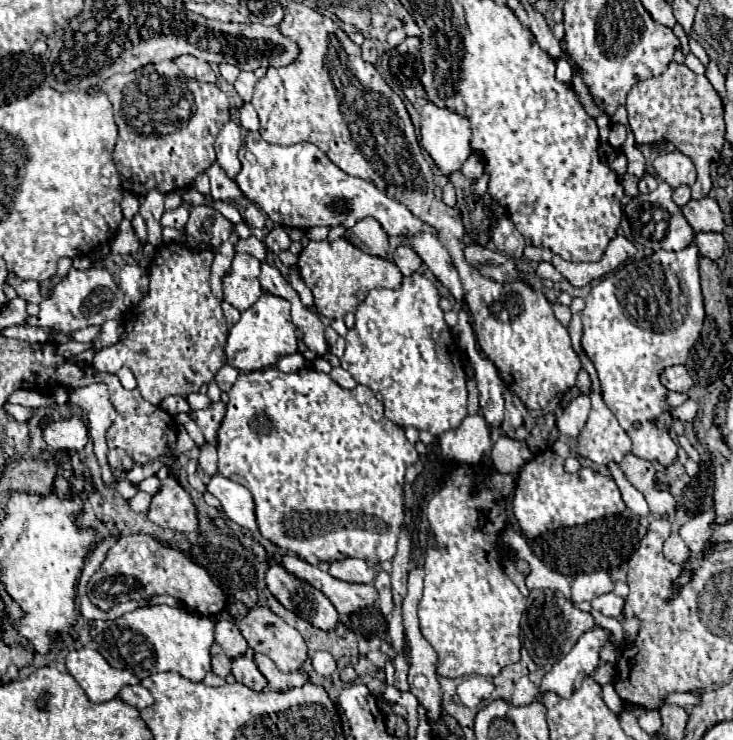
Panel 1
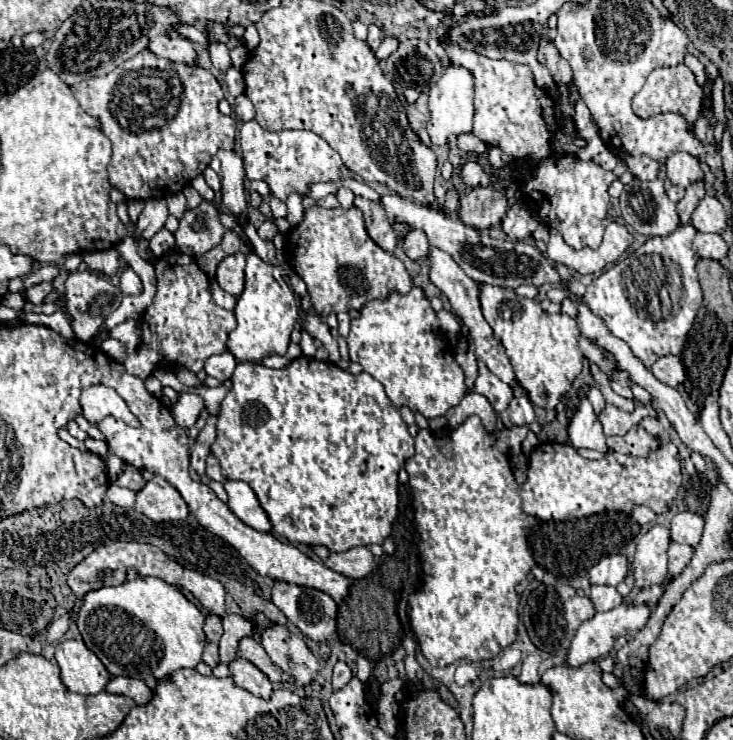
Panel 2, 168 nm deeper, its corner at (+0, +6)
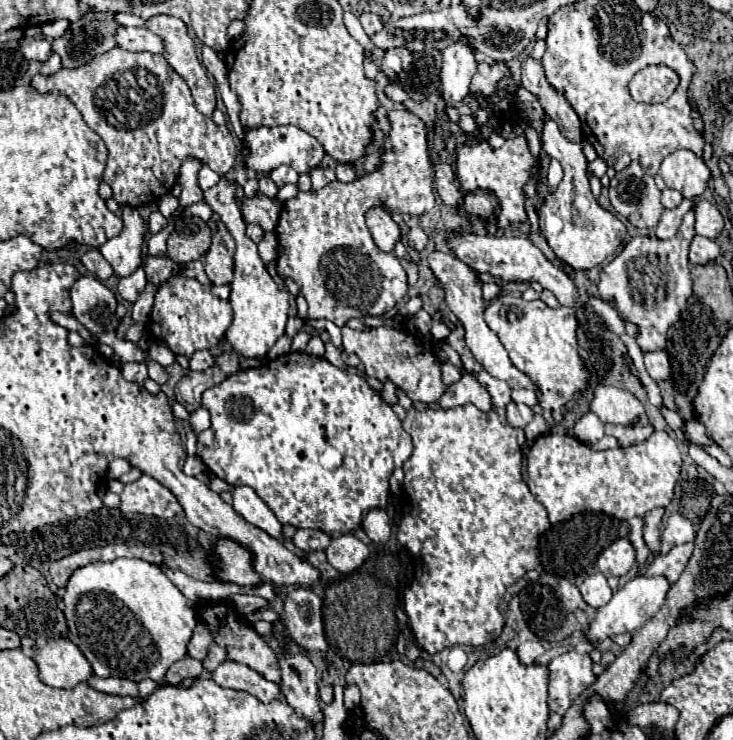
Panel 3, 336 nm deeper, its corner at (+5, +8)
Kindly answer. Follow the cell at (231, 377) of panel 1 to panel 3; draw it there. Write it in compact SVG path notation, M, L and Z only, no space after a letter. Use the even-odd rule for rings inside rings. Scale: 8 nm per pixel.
M197 351L189 357L189 365L191 371L205 371L209 369L209 365L213 365L213 355L209 351Z

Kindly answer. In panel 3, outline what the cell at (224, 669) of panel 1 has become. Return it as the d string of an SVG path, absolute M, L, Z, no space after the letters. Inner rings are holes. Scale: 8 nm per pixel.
M199 621L193 629L193 637L191 637L191 643L187 647L189 657L203 661L207 657L207 651L209 651L211 643L213 643L213 635L211 635L209 625L205 625L205 621Z

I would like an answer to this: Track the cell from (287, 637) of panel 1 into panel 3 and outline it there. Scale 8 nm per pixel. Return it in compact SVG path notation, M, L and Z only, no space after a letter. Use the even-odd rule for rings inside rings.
M277 653L279 667L281 667L281 691L287 703L295 709L297 715L309 719L311 723L323 721L321 705L317 701L317 669L311 659L293 653Z

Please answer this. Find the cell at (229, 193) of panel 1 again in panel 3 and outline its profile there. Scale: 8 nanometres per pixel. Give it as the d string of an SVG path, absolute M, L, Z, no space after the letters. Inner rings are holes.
M201 165L201 169L199 169L197 177L199 177L199 187L201 187L203 191L211 189L211 187L219 181L219 175L217 175L215 171L211 171L207 165Z

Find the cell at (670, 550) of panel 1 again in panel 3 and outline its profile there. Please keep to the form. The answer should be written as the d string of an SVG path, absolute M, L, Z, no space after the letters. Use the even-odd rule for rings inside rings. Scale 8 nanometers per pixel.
M685 543L685 545L675 545L669 553L659 553L655 555L655 559L647 565L645 569L645 577L665 577L669 583L675 583L679 579L679 575L683 573L689 557L693 553L693 543Z

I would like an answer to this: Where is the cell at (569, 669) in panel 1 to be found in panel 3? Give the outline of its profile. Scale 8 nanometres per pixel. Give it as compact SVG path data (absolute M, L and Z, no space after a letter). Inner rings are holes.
M639 575L639 577L631 579L625 587L621 587L617 593L613 593L613 599L607 605L597 609L595 621L585 631L587 641L599 643L599 641L605 641L607 637L617 635L617 633L633 633L633 631L637 631L641 625L645 625L645 621L649 621L661 609L667 591L669 591L669 583L667 583L665 577Z

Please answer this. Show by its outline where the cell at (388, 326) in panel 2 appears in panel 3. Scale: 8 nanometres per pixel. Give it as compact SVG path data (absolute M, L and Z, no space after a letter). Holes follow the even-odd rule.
M391 325L371 327L365 331L343 327L343 349L347 353L355 353L365 365L365 373L369 377L379 379L381 383L391 381L397 389L401 389L413 403L421 401L425 405L437 403L445 393L447 385L441 377L441 361L431 343L427 343L421 335L411 333L407 329L395 329Z

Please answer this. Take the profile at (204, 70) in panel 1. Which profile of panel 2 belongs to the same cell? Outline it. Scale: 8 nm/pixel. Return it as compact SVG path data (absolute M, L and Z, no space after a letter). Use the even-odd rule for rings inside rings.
M158 35L148 41L148 49L154 55L170 59L174 63L196 65L196 53L194 53L192 43L188 39L172 39L168 35Z

